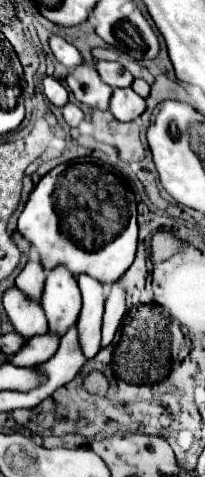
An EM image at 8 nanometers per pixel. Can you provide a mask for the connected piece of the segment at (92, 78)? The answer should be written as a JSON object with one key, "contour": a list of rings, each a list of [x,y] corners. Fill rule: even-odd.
{"contour":[[[87,63],[69,71],[67,85],[79,103],[89,105],[93,109],[107,109],[111,93],[113,93],[113,89],[97,77],[95,67]]]}

